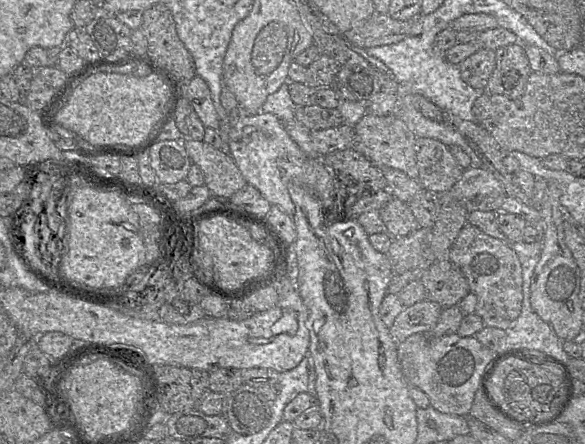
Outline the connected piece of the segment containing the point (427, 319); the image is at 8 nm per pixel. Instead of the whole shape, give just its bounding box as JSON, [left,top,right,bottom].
[389,300,442,344]

